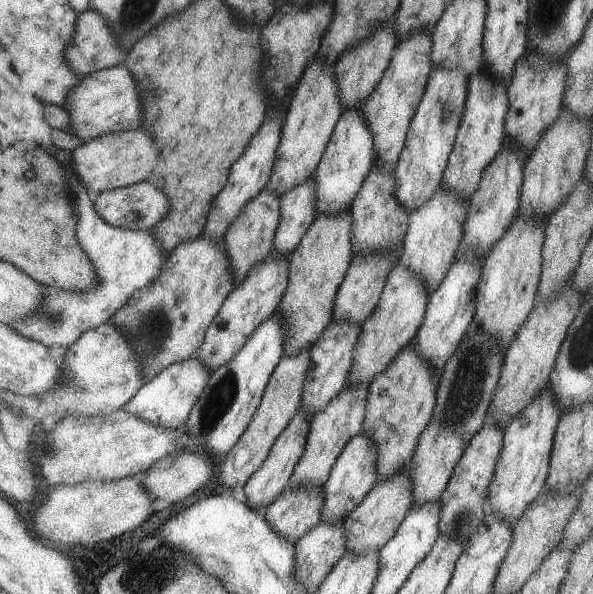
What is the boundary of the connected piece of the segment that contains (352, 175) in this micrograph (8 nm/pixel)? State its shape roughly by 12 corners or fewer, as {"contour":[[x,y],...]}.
{"contour":[[361,108],[343,109],[312,172],[316,216],[350,206],[373,166]]}

